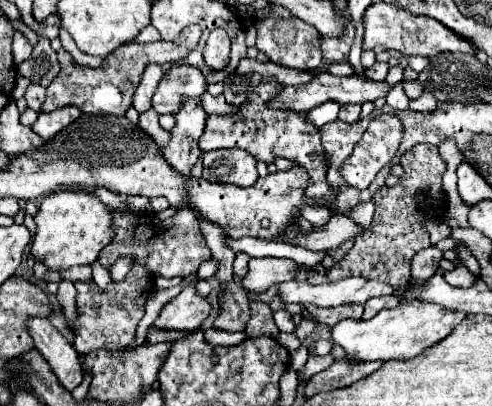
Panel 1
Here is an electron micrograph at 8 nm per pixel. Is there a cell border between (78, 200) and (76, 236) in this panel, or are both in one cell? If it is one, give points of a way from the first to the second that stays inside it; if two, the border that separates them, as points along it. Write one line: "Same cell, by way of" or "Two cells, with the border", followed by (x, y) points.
Same cell, by way of (79, 214)

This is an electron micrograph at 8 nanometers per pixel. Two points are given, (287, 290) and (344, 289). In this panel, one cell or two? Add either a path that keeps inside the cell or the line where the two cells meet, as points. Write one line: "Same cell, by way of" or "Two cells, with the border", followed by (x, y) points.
Same cell, by way of (316, 292)

